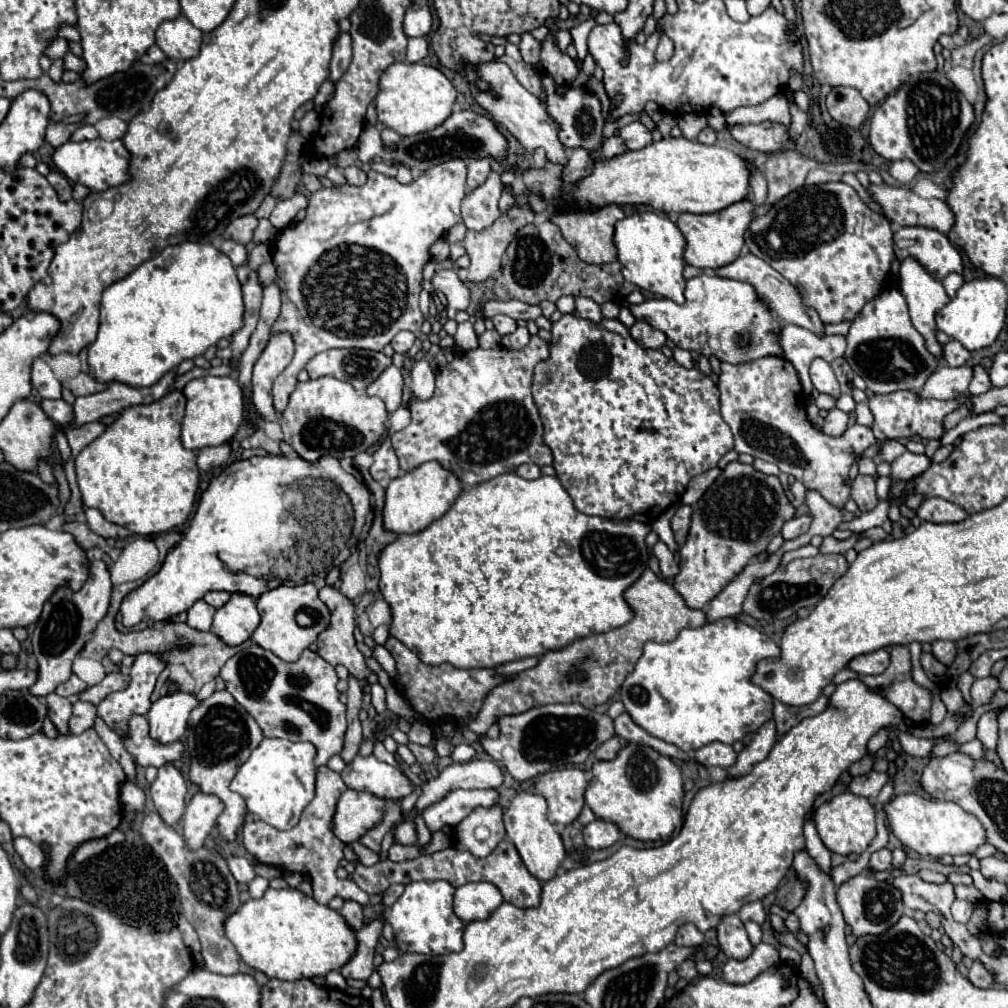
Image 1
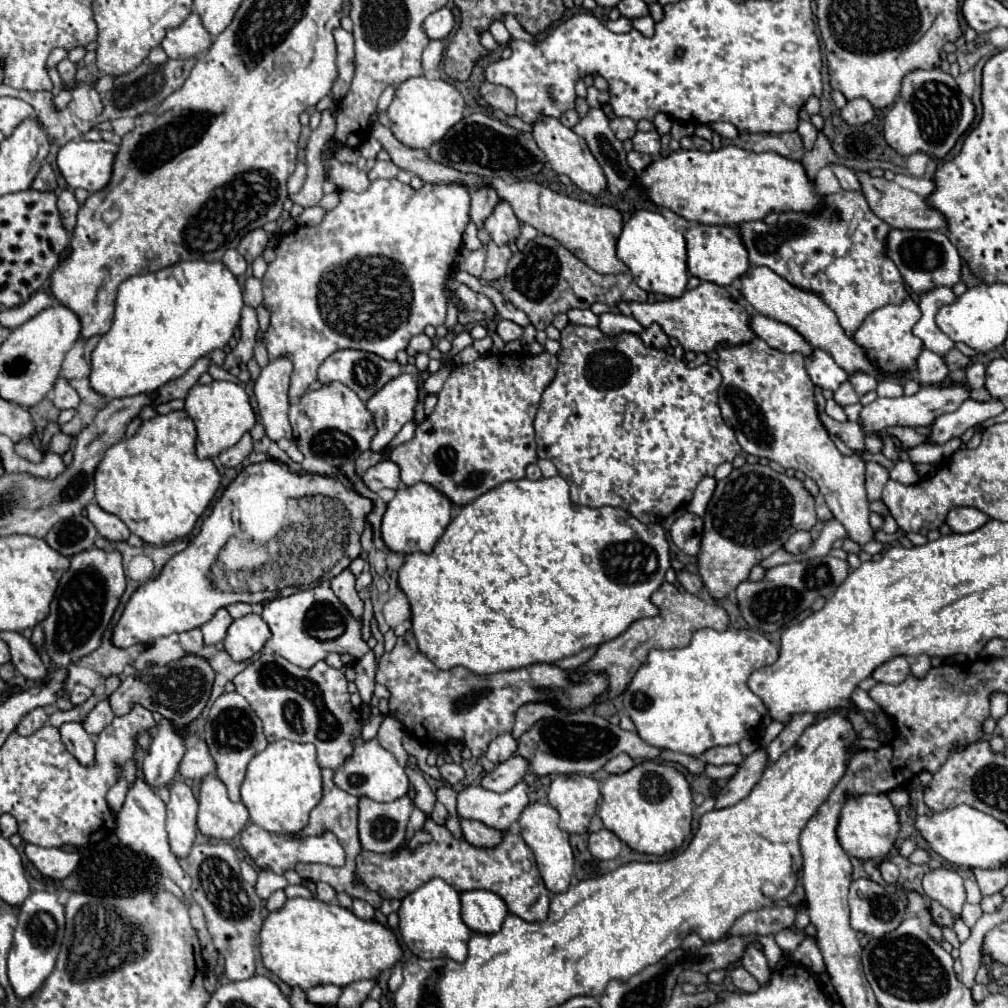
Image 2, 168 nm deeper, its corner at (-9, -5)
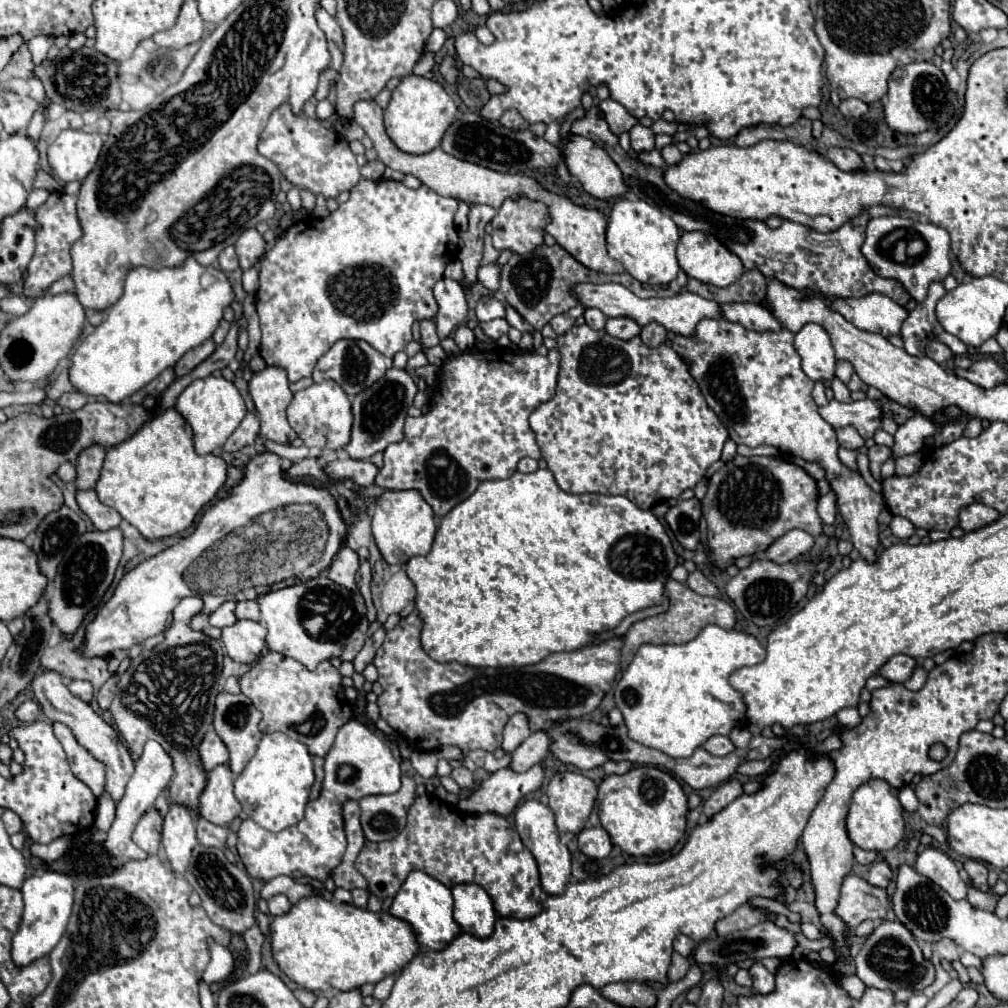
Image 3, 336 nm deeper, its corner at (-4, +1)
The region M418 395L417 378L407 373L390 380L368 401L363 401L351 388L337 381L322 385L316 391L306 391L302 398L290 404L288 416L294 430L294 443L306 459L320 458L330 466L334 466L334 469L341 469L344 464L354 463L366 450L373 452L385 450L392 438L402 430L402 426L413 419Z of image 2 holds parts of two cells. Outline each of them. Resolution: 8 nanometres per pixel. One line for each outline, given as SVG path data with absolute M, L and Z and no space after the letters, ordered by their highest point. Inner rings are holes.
M402 373L368 399L367 407L377 429L371 442L373 452L385 450L402 426L413 419L418 395L417 378Z
M340 382L322 385L319 390L306 391L299 400L290 404L290 424L294 430L294 443L304 457L320 458L334 469L341 469L347 463L354 463L366 450L371 450L371 442L377 429L374 416L367 407L367 401Z

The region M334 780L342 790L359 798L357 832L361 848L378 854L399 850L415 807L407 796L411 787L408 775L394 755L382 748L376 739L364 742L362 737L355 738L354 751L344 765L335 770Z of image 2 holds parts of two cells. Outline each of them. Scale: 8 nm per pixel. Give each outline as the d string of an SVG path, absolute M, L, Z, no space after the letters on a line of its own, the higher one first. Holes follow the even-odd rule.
M362 737L355 738L354 751L344 765L335 770L335 784L342 790L358 798L366 797L376 802L393 802L406 796L411 784L404 767L398 764L394 755L378 744L376 739L364 742Z
M407 795L393 802L359 798L357 832L361 848L378 854L399 850L414 808L413 801Z

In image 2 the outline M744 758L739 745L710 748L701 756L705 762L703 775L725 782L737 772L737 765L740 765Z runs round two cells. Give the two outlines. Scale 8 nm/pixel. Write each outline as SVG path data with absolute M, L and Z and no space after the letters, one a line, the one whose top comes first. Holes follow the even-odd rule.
M739 745L710 748L710 750L704 752L704 755L701 756L703 762L714 766L724 766L728 764L740 765L744 758Z
M705 763L703 775L725 782L729 780L735 772L737 772L737 765L728 764L724 766L714 766L712 764Z

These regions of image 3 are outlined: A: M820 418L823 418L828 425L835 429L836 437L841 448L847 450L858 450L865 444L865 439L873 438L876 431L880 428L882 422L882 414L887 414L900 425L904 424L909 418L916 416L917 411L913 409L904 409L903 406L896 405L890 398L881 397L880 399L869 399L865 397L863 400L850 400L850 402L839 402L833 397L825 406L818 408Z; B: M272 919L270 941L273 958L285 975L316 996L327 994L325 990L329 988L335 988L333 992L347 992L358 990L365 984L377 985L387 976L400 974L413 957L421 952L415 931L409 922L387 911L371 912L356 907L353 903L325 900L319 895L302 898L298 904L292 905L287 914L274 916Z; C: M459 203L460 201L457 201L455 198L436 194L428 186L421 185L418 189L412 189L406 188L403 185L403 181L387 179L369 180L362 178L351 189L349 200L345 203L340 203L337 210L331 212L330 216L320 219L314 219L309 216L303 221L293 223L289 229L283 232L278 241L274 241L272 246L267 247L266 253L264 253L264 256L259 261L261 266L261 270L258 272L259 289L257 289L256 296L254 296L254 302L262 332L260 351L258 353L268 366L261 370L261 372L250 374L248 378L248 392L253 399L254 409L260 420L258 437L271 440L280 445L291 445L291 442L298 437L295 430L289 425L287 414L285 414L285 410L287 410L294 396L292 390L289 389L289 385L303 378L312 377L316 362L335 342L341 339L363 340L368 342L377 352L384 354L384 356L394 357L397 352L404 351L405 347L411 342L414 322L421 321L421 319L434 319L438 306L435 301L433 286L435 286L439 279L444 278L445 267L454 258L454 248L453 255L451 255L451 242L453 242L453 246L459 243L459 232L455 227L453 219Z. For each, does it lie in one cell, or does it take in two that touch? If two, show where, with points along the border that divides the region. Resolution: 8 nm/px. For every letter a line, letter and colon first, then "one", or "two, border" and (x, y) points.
A: two, border (835, 429), (842, 428), (845, 425), (852, 425), (864, 439)
B: one
C: two, border (268, 365), (274, 364), (282, 367), (290, 382)

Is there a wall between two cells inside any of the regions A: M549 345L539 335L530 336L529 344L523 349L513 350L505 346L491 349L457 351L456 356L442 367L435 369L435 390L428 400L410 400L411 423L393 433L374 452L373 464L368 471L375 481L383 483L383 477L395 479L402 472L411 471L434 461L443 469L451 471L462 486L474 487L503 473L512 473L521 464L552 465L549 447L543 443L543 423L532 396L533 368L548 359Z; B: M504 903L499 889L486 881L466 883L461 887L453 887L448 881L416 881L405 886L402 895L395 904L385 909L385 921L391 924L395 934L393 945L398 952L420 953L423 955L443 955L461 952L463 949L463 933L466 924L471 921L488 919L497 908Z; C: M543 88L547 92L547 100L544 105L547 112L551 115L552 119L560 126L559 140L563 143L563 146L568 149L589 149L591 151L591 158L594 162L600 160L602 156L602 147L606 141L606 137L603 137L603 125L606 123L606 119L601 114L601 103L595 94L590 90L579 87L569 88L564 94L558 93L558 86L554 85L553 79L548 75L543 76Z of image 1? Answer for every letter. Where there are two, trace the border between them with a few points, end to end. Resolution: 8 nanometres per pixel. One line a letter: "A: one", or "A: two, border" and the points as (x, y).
A: two, border (388, 437), (398, 458), (399, 468), (402, 471)
B: two, border (455, 887), (452, 911), (465, 924)
C: one

